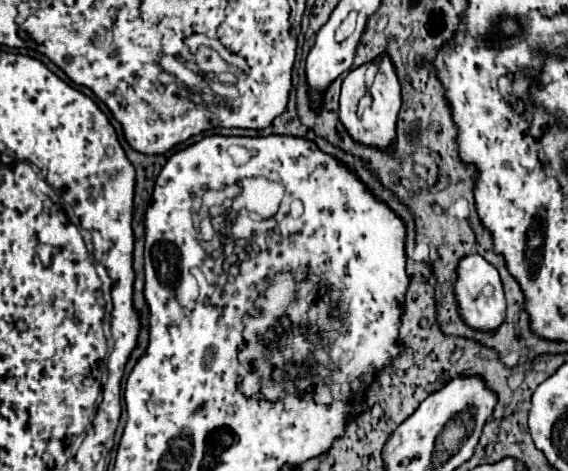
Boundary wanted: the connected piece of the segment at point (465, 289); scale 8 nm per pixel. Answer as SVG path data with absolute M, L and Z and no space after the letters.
M468 255L458 265L458 281L454 285L454 293L458 299L460 315L466 325L480 331L494 331L502 325L506 317L506 301L502 291L502 281L498 271L480 255Z

